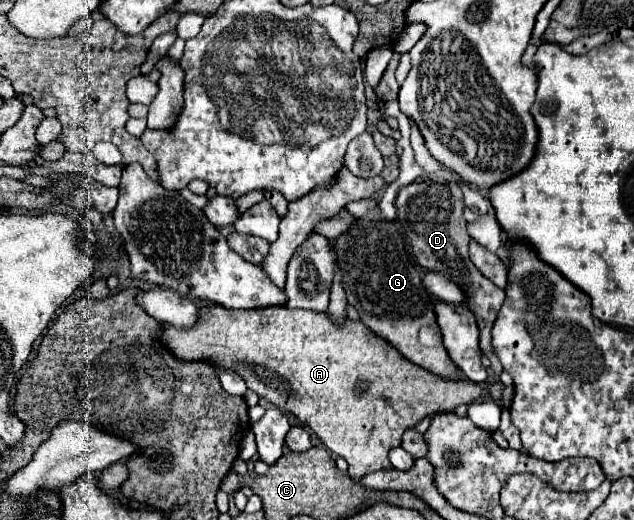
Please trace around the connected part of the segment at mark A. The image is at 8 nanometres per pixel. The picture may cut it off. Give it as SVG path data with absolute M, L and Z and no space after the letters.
M225 307L201 309L199 323L193 329L181 331L181 329L175 329L171 325L163 325L161 339L163 339L163 343L169 349L173 349L173 353L179 359L185 359L185 361L201 359L201 361L209 361L211 365L219 365L219 367L225 367L225 369L241 373L241 377L247 381L247 387L251 391L255 391L257 395L265 397L267 401L271 401L279 409L287 409L289 413L293 413L301 423L305 423L307 427L311 427L317 433L317 437L323 441L323 445L329 451L333 451L339 457L343 457L349 463L349 475L353 477L353 481L359 481L365 473L379 471L379 469L389 469L391 463L389 463L387 451L401 443L401 435L403 435L405 429L413 427L415 423L419 423L425 415L435 415L435 413L441 413L441 411L453 411L457 407L457 385L459 385L459 405L461 403L465 403L465 405L473 403L481 395L481 391L483 391L483 387L473 383L473 381L467 381L467 379L459 379L459 381L445 379L445 377L439 377L439 375L433 375L433 373L421 369L419 365L413 365L409 359L401 357L401 353L397 353L397 349L393 349L393 345L383 341L383 337L377 337L377 333L373 333L371 329L365 329L365 325L361 325L361 321L353 321L353 319L347 317L341 325L337 325L337 323L331 321L331 317L325 311L323 313L313 313L311 309L287 309L287 307L267 307L267 309L253 309L253 311L229 311Z

